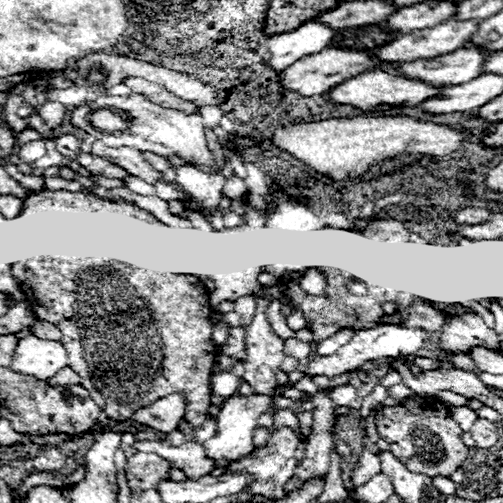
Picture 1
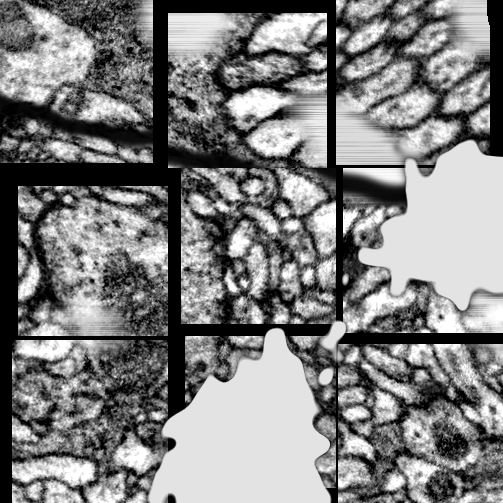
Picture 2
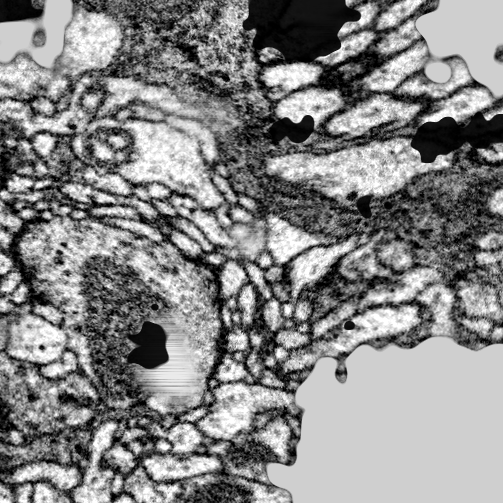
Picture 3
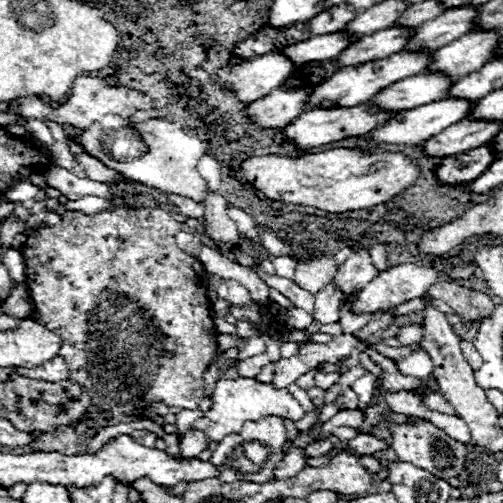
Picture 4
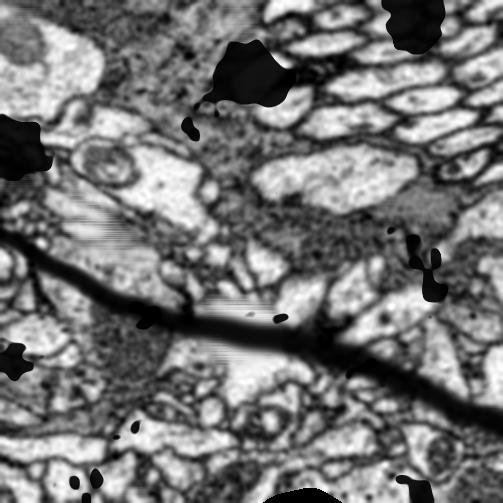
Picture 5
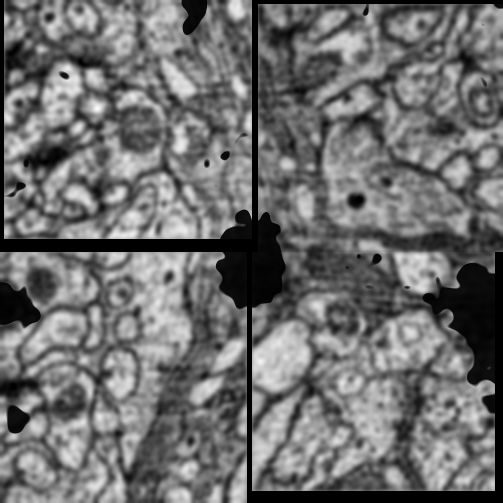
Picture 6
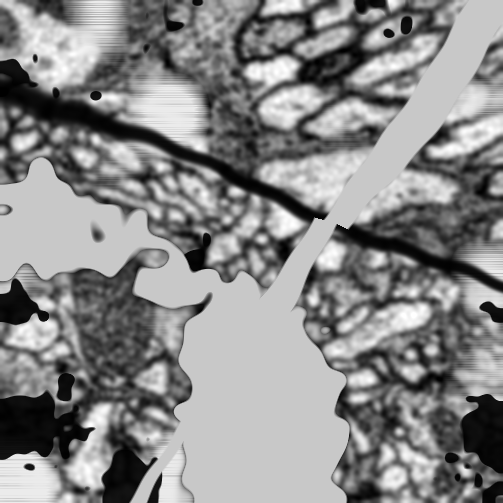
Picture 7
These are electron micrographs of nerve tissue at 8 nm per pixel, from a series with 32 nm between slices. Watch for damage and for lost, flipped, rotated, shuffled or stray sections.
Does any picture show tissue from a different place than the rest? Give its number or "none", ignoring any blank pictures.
6

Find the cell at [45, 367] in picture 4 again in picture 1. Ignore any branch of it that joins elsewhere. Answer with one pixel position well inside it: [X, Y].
[66, 377]

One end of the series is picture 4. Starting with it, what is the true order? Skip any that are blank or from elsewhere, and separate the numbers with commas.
4, 5, 2, 3, 7, 1

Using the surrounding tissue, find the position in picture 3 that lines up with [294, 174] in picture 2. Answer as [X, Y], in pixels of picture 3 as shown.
[278, 223]

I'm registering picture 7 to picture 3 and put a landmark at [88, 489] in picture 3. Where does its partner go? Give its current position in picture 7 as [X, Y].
[81, 468]

